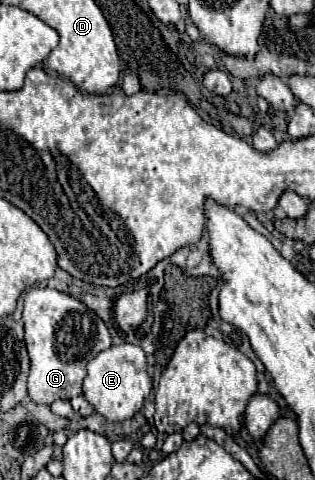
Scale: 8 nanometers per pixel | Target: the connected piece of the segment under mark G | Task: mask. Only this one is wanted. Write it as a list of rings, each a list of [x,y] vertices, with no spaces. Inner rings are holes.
[[[34,287],[24,293],[24,341],[30,355],[28,395],[34,403],[50,405],[56,399],[82,395],[86,363],[110,347],[110,333],[104,321],[82,301],[50,287]]]

